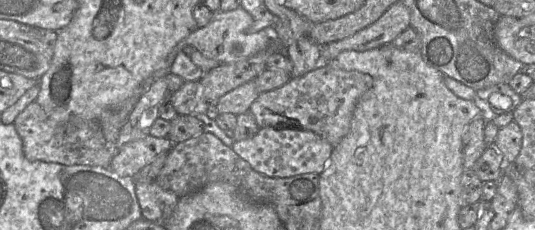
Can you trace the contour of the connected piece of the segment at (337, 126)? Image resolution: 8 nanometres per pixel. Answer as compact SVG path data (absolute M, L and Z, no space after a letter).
M331 66L319 67L305 75L291 77L279 88L259 93L249 113L260 128L295 127L309 130L334 147L348 133L356 104L372 84L373 78L368 74Z

